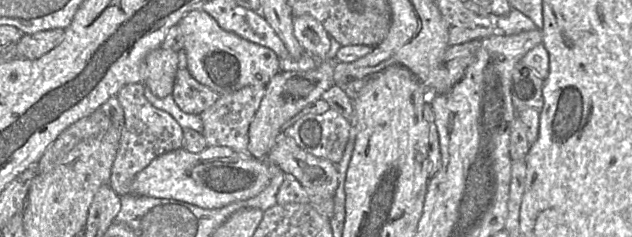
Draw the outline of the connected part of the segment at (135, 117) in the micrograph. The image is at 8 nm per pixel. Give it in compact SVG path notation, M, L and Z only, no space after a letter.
M137 82L123 86L116 95L124 111L124 127L112 164L109 185L118 196L131 193L131 184L136 174L152 160L183 146L182 127L169 113L153 106L145 97L144 91L143 82Z

